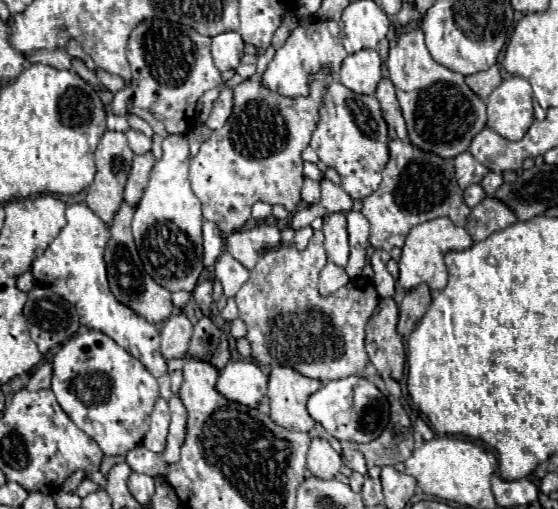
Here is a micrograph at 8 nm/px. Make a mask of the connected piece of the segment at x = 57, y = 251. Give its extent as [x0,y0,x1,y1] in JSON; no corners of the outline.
[32,202,166,378]

